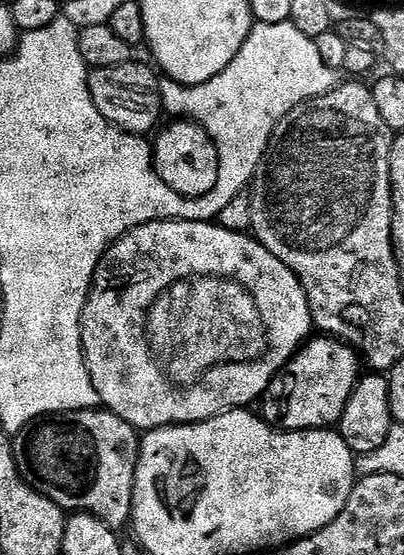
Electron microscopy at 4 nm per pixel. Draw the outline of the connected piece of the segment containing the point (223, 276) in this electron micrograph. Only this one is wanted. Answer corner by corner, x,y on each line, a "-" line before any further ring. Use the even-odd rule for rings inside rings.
154,220
126,232
101,258
95,277
91,280
91,293
87,296
87,305
83,311
81,338
83,357
93,382
93,390
97,390
99,395
100,405
132,424
136,430
150,430
168,428
171,424
200,424
203,420
220,416
222,412
243,410
251,406
254,400
256,403
266,392
269,382
273,382
276,374
287,367
292,356
303,347
312,332
311,311
301,282
287,269
285,262
273,258
273,254
269,254
269,250
265,250
265,246
261,246
254,235
234,232
218,222

